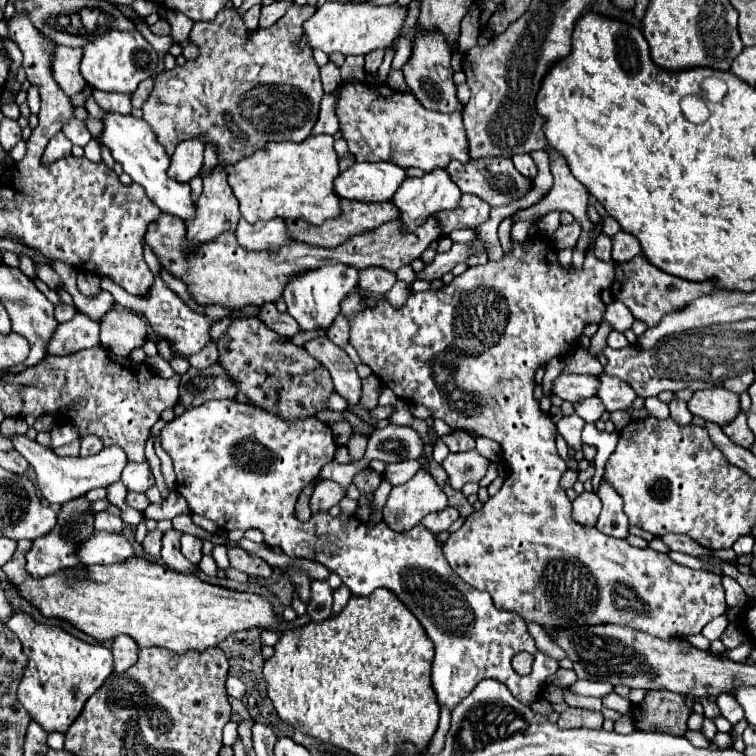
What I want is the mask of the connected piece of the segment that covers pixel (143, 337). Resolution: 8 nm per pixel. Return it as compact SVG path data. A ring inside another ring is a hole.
M111 309L101 319L101 345L115 353L117 357L129 357L129 353L137 347L143 347L147 341L147 319L139 317L137 313L131 313L127 309Z

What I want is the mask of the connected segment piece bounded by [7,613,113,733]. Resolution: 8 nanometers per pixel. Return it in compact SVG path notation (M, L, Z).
M17 613L7 621L7 627L19 637L29 665L19 683L19 701L47 733L65 733L79 717L85 701L113 673L113 655L103 645L89 645L61 627L49 627L33 621L31 615Z

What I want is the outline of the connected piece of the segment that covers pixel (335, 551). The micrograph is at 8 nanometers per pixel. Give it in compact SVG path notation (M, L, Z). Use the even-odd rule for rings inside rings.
M233 399L207 401L195 409L187 409L181 417L169 421L161 431L161 445L173 459L173 469L177 475L175 489L179 495L185 497L191 513L211 519L223 531L259 529L265 543L271 547L281 547L287 557L311 559L337 573L343 585L353 595L367 597L377 587L393 591L399 601L403 601L403 605L417 617L427 637L435 645L433 689L437 693L439 705L447 705L449 709L453 709L483 679L497 679L505 683L513 697L517 697L523 705L531 705L541 695L547 677L551 677L559 669L559 663L555 659L535 647L535 641L527 633L525 621L519 615L497 609L487 591L477 591L457 577L457 573L447 565L447 559L443 557L441 545L437 543L435 535L423 525L415 525L409 531L397 533L383 521L367 525L355 515L343 513L333 517L329 515L329 511L319 511L305 523L295 517L295 503L303 487L317 477L317 471L321 471L325 463L333 461L337 449L329 425L321 423L319 419L307 417L285 421L275 413L263 411L253 405L241 405ZM519 651L527 651L535 657L533 669L525 677L517 675L511 667L511 659Z

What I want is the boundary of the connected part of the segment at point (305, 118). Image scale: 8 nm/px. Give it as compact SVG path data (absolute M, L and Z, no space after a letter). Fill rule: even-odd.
M291 5L287 13L271 27L245 31L245 25L235 9L223 9L215 21L195 23L189 33L189 43L199 47L197 59L187 61L183 67L163 71L155 79L155 87L143 103L143 119L151 125L157 141L171 155L175 145L191 137L199 137L205 143L213 143L217 159L223 165L231 165L243 157L253 155L269 141L293 141L301 143L311 135L311 129L319 115L319 103L323 99L323 87L319 79L319 65L315 63L311 49L295 49L295 37L303 37L303 21L315 13L311 5Z

